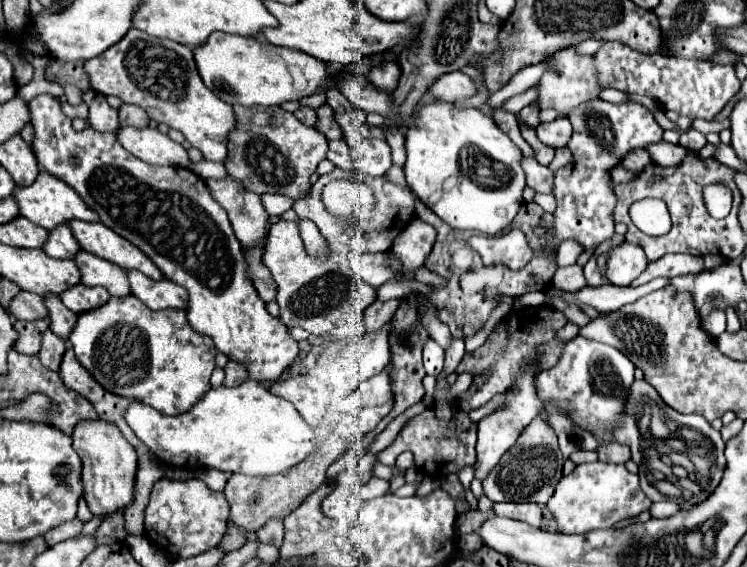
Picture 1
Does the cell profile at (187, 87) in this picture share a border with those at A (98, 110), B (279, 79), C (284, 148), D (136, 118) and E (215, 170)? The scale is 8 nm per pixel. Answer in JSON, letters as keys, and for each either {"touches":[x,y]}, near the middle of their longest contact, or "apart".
{"A":{"touches":[98,92]},"B":{"touches":[205,84]},"C":{"touches":[228,132]},"D":{"touches":[138,106]},"E":{"touches":[213,161]}}

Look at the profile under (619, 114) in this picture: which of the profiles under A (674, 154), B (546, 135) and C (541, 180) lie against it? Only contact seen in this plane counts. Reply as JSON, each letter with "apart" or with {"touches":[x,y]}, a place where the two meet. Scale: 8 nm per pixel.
{"A":{"touches":[653,143]},"B":{"touches":[572,130]},"C":{"touches":[553,182]}}

